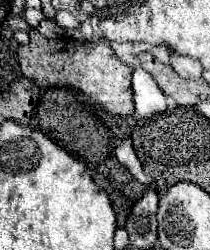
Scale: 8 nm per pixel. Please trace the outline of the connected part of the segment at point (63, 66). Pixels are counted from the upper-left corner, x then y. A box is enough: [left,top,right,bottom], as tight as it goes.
[17,27,133,117]

